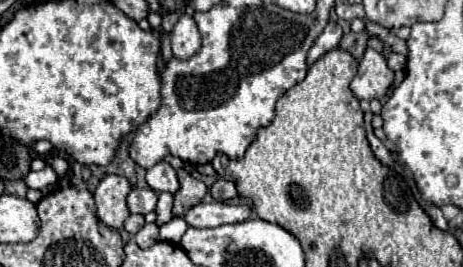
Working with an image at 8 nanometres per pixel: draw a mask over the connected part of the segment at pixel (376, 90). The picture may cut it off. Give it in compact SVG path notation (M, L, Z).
M366 48L364 58L358 66L358 74L350 82L350 90L358 100L382 100L388 90L394 84L394 72L388 68L386 58L372 50Z

